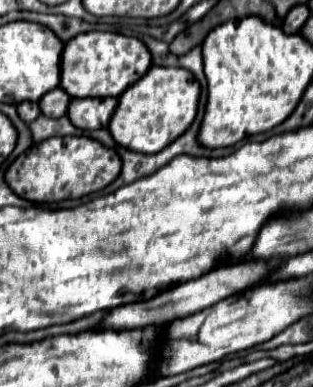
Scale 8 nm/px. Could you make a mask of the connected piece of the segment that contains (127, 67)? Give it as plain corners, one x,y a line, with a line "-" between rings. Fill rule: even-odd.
79,33
71,37
61,53
61,79
59,87
71,99
85,97
119,97
129,85
145,75
151,67
151,53
147,47
135,39
121,33

